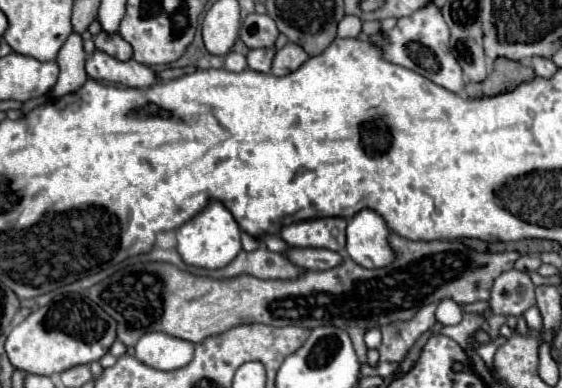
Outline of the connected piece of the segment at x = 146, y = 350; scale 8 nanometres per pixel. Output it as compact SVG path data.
M145 333L135 345L135 359L159 371L173 371L193 359L193 343L165 333Z

